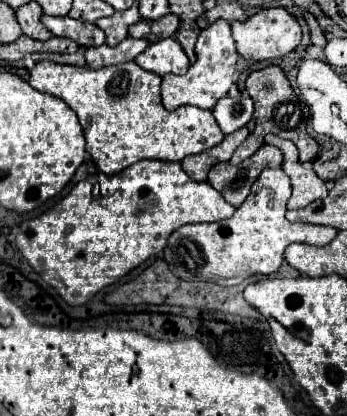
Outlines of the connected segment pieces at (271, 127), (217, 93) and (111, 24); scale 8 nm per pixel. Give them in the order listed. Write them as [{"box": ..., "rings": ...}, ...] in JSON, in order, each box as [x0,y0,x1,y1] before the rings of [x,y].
[{"box":[230,66,320,164],"rings":[[[266,66],[262,70],[252,72],[246,78],[246,92],[250,94],[250,98],[254,100],[256,112],[254,112],[254,120],[256,120],[256,128],[250,132],[250,136],[236,148],[234,156],[230,158],[230,164],[240,164],[242,160],[250,158],[262,144],[264,144],[264,136],[266,134],[276,134],[280,138],[288,138],[296,144],[298,152],[300,152],[300,162],[310,162],[316,158],[320,146],[318,142],[306,132],[306,124],[310,118],[308,112],[308,104],[302,102],[302,98],[292,90],[286,74],[282,72],[282,68],[278,66]]]},{"box":[162,20,236,110],"rings":[[[216,20],[208,28],[204,28],[196,40],[196,62],[188,68],[186,74],[176,76],[164,76],[162,78],[162,104],[166,110],[176,110],[180,106],[192,104],[198,108],[212,110],[216,102],[228,94],[228,88],[234,82],[234,70],[236,70],[236,48],[232,44],[230,24],[226,20]]]},{"box":[96,4,142,46],"rings":[[[134,4],[132,8],[128,8],[124,12],[114,12],[114,16],[98,20],[96,26],[106,34],[108,46],[118,46],[128,36],[128,26],[136,24],[138,20],[142,20],[142,18],[138,14],[138,6]]]}]

